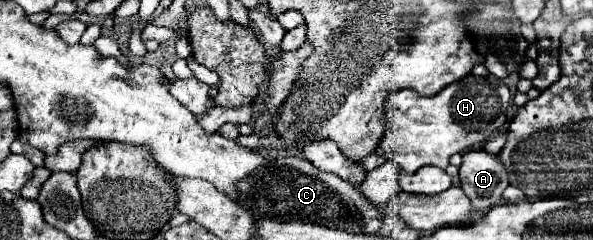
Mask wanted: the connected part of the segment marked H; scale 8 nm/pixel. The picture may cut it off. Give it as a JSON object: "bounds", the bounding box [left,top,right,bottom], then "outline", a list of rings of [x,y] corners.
{"bounds":[382,74,510,174],"outline":[[[472,74],[446,86],[434,96],[420,96],[414,90],[392,92],[386,106],[386,120],[390,126],[382,138],[386,158],[394,160],[396,166],[404,168],[408,174],[428,164],[446,168],[452,154],[480,148],[492,134],[504,128],[508,104],[510,92],[500,80],[486,76],[482,84],[482,80]]]}

